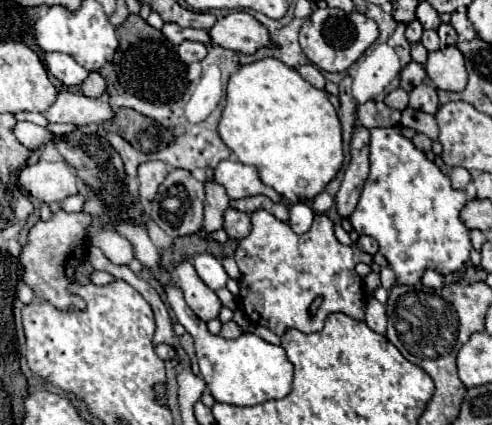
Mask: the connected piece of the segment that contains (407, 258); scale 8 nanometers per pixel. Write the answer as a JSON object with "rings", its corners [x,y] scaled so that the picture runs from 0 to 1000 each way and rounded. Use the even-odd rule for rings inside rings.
{"rings":[[[809,299],[752,308],[752,412],[740,431],[724,496],[711,506],[711,525],[728,553],[752,553],[768,567],[772,595],[789,609],[813,671],[850,666],[866,633],[882,633],[902,647],[943,628],[959,586],[951,558],[955,544],[935,520],[935,496],[947,473],[947,454],[919,445],[915,421],[878,379],[870,379],[833,327],[817,322]]]}

